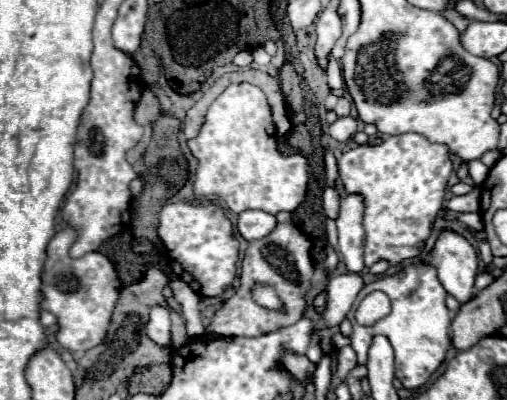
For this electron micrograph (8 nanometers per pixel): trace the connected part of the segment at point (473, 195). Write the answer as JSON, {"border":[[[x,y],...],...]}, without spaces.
{"border":[[[475,186],[465,196],[453,196],[449,200],[449,210],[455,210],[455,212],[479,212],[479,186]]]}

